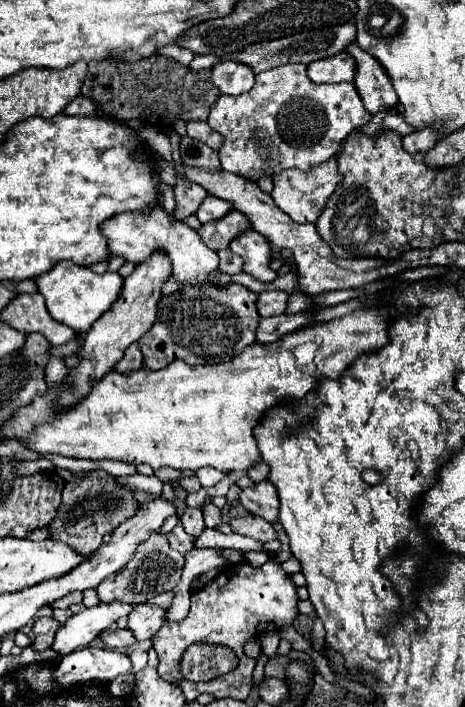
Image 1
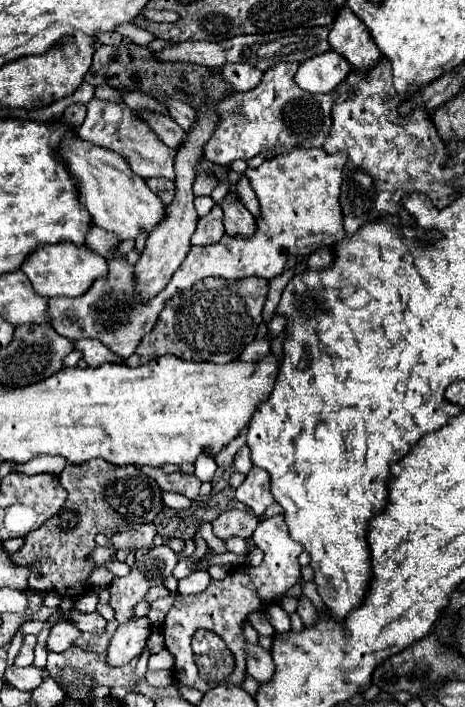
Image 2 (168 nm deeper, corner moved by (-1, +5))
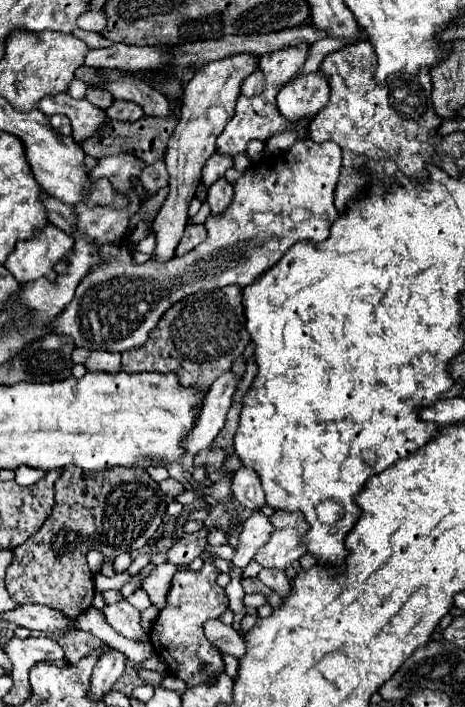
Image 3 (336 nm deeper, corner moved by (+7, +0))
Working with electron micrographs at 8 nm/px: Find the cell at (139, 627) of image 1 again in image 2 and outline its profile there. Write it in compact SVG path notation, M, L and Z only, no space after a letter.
M148 616L130 618L124 624L120 624L108 646L108 664L124 666L134 656L140 656L150 632L152 632L152 622Z

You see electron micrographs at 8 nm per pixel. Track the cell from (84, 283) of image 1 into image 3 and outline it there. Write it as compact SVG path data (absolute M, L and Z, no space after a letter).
M48 221L32 239L16 243L14 251L6 257L4 267L18 283L36 281L40 277L54 279L54 263L60 261L72 245L74 239Z

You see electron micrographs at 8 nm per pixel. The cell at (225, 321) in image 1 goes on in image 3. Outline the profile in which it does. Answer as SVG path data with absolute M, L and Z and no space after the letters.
M228 285L212 293L196 293L172 305L156 329L152 329L146 345L122 353L122 371L176 373L180 385L208 391L222 373L230 371L234 359L242 355L248 343L250 337L246 331L246 317L242 307L242 287Z

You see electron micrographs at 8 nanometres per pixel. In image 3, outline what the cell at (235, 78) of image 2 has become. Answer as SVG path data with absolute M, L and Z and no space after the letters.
M256 71L256 73L252 73L252 75L244 81L244 85L242 85L242 95L244 95L244 97L254 97L254 95L258 95L258 93L264 91L264 85L266 85L266 79L264 79L262 71Z

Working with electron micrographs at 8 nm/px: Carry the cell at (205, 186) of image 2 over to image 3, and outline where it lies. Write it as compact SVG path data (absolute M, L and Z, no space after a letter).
M214 153L208 161L206 161L206 167L202 171L202 183L206 187L210 187L212 183L216 183L220 179L220 175L226 173L226 169L230 169L234 163L232 163L232 157L230 155L224 155L224 153Z

